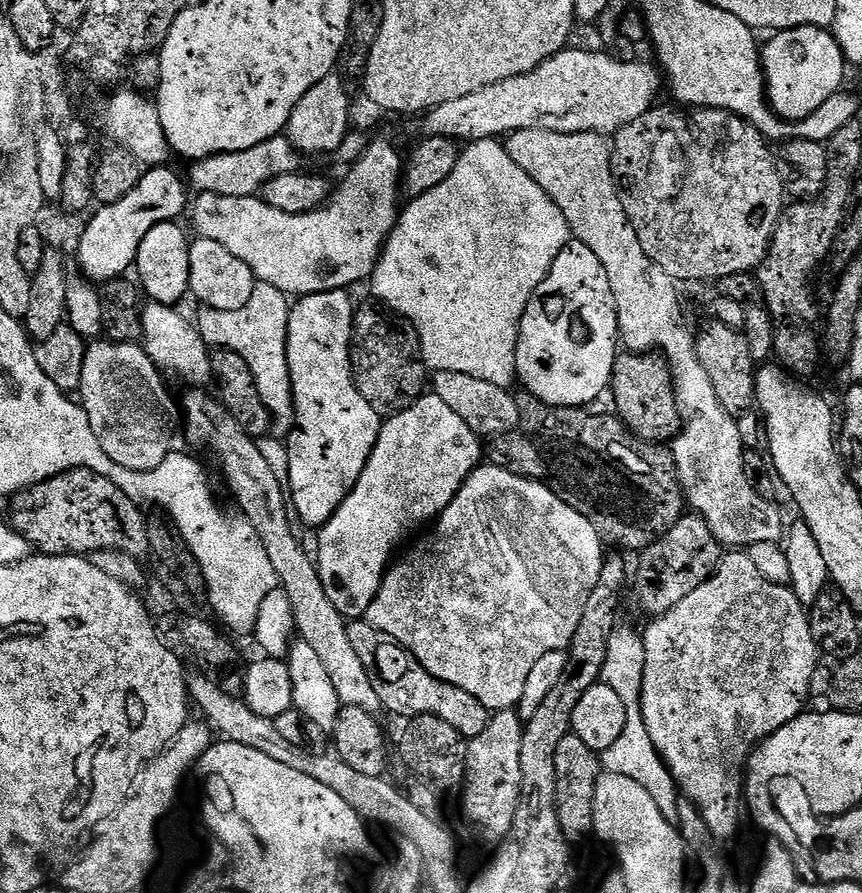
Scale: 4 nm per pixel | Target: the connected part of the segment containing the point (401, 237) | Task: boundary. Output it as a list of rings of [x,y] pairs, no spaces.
[[[496,138],[473,140],[461,151],[460,156],[456,159],[454,170],[446,179],[438,182],[438,186],[434,186],[434,190],[409,199],[403,205],[401,214],[392,228],[392,233],[389,234],[388,241],[384,244],[384,250],[380,253],[380,261],[377,262],[376,269],[372,272],[370,285],[372,284],[373,294],[377,296],[373,297],[383,307],[391,308],[392,311],[412,323],[420,339],[420,355],[429,369],[434,372],[458,371],[459,374],[468,374],[473,378],[492,382],[495,386],[511,389],[517,383],[516,343],[520,333],[522,314],[526,310],[534,290],[538,290],[538,286],[546,278],[550,266],[554,266],[554,258],[558,258],[558,254],[562,254],[562,250],[569,242],[568,223],[562,210],[558,210],[558,206],[554,206],[554,202],[546,194],[546,190],[542,190],[542,186],[538,186],[538,182],[534,182],[534,178],[530,178],[530,174],[526,174],[526,170],[522,170],[522,166],[518,166],[518,162],[514,162],[514,158],[510,158],[503,143]]]

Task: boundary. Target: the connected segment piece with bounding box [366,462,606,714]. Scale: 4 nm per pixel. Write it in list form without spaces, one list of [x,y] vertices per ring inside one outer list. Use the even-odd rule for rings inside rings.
[[[495,462],[481,463],[465,478],[464,485],[458,490],[450,506],[440,512],[428,530],[400,561],[397,559],[385,571],[382,586],[374,602],[370,602],[368,607],[366,623],[375,632],[386,634],[389,641],[405,648],[426,671],[434,674],[434,678],[450,682],[450,686],[458,686],[458,690],[466,690],[466,694],[474,694],[474,698],[478,698],[478,702],[482,702],[489,713],[515,709],[522,698],[522,686],[526,686],[526,678],[530,675],[530,669],[538,663],[538,658],[551,652],[565,651],[572,643],[574,630],[578,630],[578,622],[582,622],[582,610],[586,610],[586,602],[590,602],[590,594],[594,594],[598,586],[598,578],[606,559],[606,548],[598,530],[594,530],[594,526],[590,526],[590,522],[586,522],[586,518],[582,518],[578,510],[562,502],[558,493],[552,491],[547,484],[531,480],[529,476],[514,474]]]

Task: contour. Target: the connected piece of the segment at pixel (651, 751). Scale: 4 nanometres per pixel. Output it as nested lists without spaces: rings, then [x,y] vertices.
[[[613,627],[608,633],[608,649],[604,664],[600,667],[600,680],[610,686],[610,690],[614,690],[618,698],[622,698],[622,706],[626,706],[626,726],[622,726],[618,740],[602,754],[602,768],[610,774],[634,778],[634,782],[638,782],[638,786],[642,786],[658,809],[663,811],[668,805],[668,797],[677,793],[678,785],[657,754],[654,742],[650,742],[650,734],[646,734],[646,722],[642,718],[640,705],[645,666],[646,650],[641,633],[630,628]]]

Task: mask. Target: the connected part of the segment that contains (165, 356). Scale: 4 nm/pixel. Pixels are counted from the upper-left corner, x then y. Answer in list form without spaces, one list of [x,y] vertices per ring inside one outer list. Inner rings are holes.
[[[148,302],[143,305],[144,334],[142,347],[157,368],[165,373],[173,372],[180,380],[185,380],[188,386],[208,386],[213,383],[212,352],[209,345],[200,337],[200,331],[191,319],[188,320],[175,307]]]

